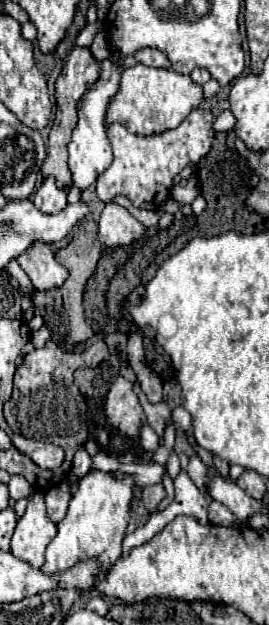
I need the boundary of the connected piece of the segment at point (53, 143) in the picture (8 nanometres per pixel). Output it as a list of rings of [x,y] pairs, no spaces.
[[[75,46],[55,82],[55,98],[57,98],[57,114],[55,114],[55,122],[49,130],[49,140],[47,140],[47,158],[41,166],[43,176],[55,176],[57,178],[57,186],[59,188],[69,188],[71,186],[71,172],[69,172],[69,164],[67,164],[67,144],[71,142],[71,134],[75,130],[75,122],[77,122],[77,104],[79,98],[87,92],[89,82],[97,82],[101,74],[101,64],[99,60],[95,60],[95,56],[91,54],[89,48],[79,48]]]

